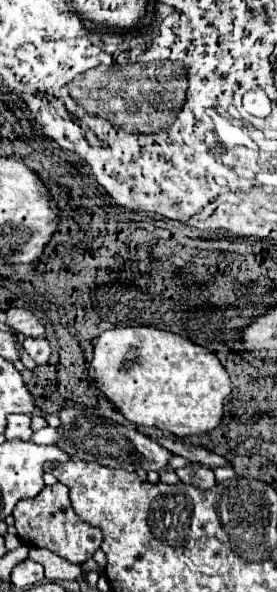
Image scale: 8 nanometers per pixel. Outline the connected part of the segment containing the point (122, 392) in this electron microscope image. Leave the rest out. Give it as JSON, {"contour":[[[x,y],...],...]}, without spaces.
{"contour":[[[152,326],[112,328],[94,342],[94,358],[88,370],[94,386],[116,406],[126,420],[136,426],[156,426],[174,436],[192,436],[210,432],[220,424],[222,402],[230,392],[230,378],[214,352],[182,338],[180,334]]]}

